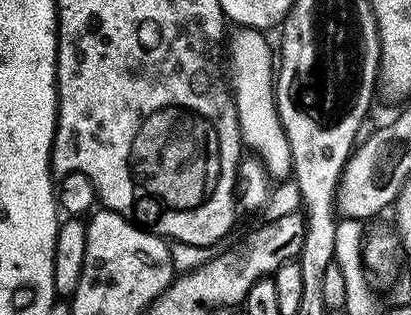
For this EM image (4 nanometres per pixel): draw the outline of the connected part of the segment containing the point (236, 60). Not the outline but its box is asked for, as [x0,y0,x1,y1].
[229,27,292,179]

